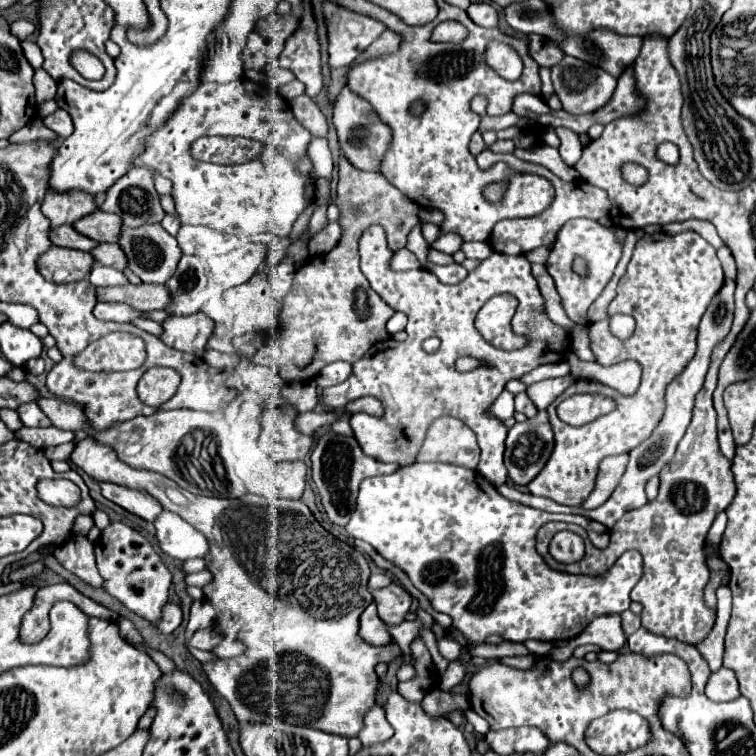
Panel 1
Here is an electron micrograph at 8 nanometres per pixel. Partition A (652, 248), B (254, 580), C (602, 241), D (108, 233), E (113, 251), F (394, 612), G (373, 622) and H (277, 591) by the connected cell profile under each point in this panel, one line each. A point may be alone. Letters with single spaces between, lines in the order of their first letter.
A
B H
C
D
E
F
G

